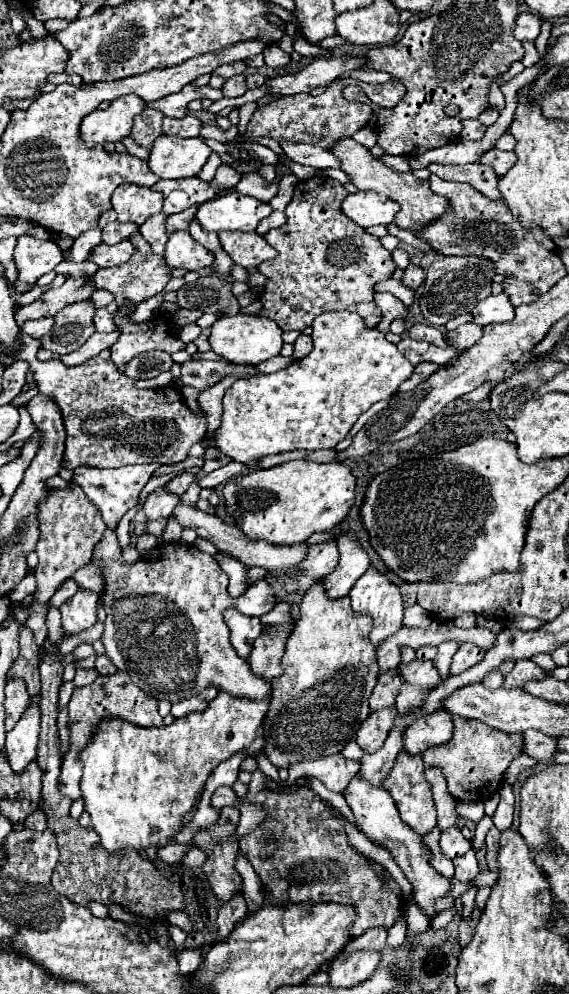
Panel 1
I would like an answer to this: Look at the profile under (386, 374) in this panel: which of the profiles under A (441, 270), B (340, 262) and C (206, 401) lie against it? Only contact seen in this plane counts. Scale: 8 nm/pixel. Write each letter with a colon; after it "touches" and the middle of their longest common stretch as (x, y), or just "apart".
A: apart
B: touches (344, 310)
C: touches (222, 410)

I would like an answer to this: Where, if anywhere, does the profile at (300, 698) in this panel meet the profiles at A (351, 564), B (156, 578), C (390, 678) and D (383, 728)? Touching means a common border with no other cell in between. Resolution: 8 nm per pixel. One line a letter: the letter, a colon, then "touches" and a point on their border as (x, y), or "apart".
A: touches (331, 597)
B: touches (271, 689)
C: touches (371, 693)
D: touches (359, 724)

